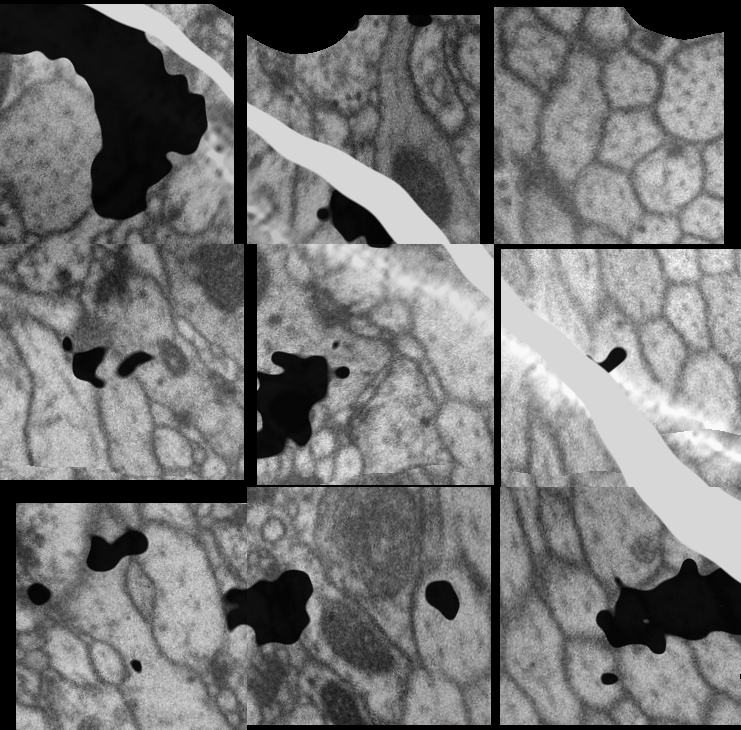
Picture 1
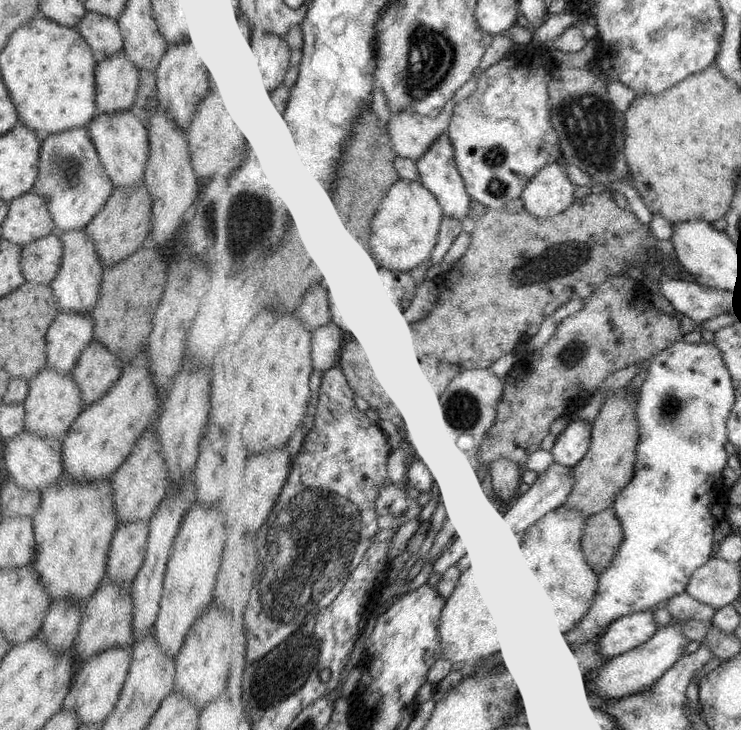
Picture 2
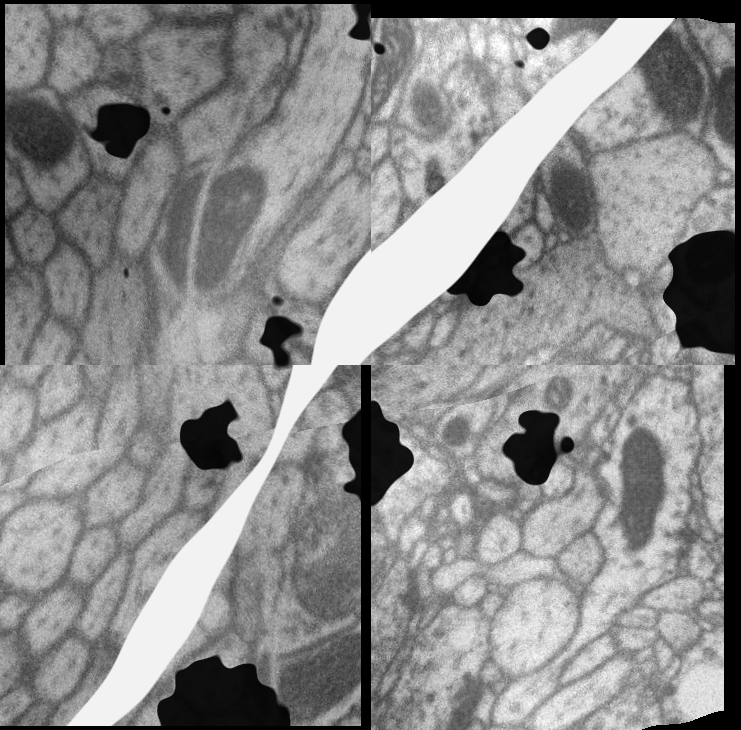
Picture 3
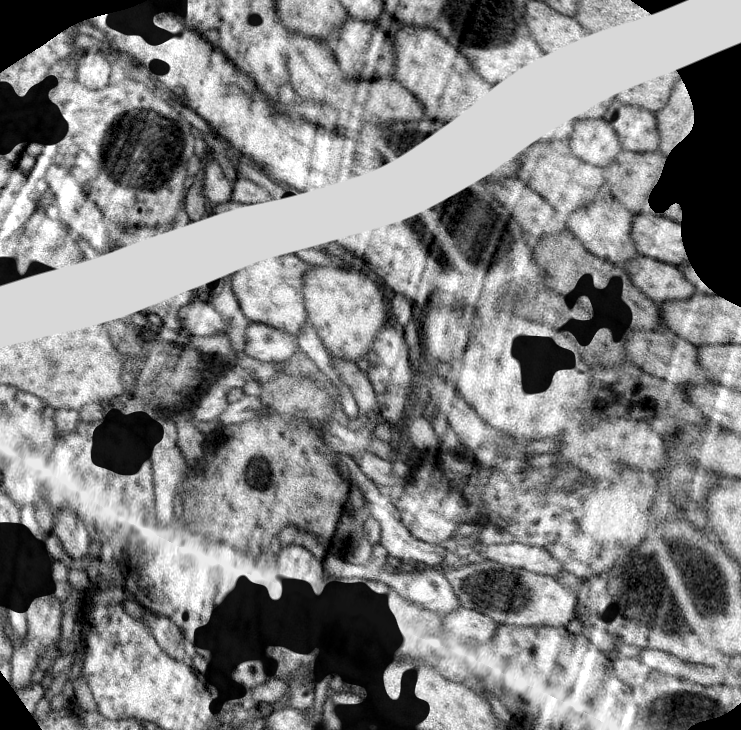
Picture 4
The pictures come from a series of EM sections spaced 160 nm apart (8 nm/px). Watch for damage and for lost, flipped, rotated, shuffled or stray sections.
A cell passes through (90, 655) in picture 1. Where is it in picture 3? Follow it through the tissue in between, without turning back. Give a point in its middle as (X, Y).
(600, 651)

